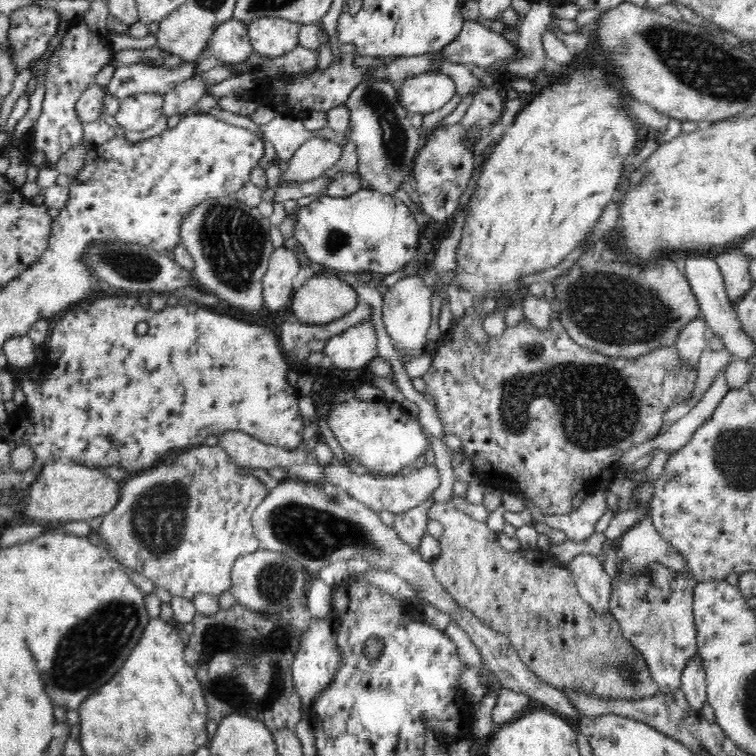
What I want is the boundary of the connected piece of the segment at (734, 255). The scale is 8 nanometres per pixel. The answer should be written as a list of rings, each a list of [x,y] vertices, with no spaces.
[[[735,249],[710,254],[723,276],[724,288],[730,304],[736,304],[753,287],[748,269],[751,258]]]

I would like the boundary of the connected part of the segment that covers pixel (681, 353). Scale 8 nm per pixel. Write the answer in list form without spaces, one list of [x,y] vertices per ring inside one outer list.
[[[702,316],[690,320],[682,330],[675,342],[675,349],[679,360],[685,364],[695,364],[707,347],[707,336],[709,330]]]

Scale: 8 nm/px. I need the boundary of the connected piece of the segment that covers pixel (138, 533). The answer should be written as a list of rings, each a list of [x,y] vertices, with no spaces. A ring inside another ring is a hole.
[[[204,450],[204,458],[206,460],[168,460],[166,464],[161,466],[151,467],[143,474],[132,474],[132,478],[125,482],[120,488],[120,500],[118,504],[112,508],[109,514],[104,516],[102,525],[98,530],[102,541],[105,545],[116,550],[118,560],[129,570],[139,572],[159,589],[168,590],[171,596],[179,596],[186,600],[194,600],[196,594],[209,594],[214,598],[218,598],[222,592],[230,590],[232,586],[232,566],[239,556],[250,554],[260,549],[259,541],[256,539],[254,528],[252,527],[252,514],[254,509],[264,500],[264,497],[269,493],[266,487],[255,477],[247,475],[250,468],[241,468],[234,463],[226,454],[218,454],[214,450]]]

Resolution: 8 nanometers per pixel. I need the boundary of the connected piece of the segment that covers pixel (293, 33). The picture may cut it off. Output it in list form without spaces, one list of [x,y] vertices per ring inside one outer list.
[[[262,16],[248,25],[248,38],[254,53],[276,59],[299,46],[298,34],[301,25],[283,18]]]

